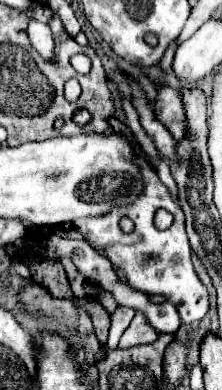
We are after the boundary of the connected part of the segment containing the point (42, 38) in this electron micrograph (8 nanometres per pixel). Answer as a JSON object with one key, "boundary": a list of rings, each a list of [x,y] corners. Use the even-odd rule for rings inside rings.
{"boundary":[[[30,19],[30,23],[28,23],[28,37],[30,37],[34,49],[36,49],[42,57],[46,57],[46,59],[52,59],[52,57],[54,57],[52,33],[50,33],[50,29],[48,29],[44,23],[40,23],[40,21],[36,21],[36,19]]]}

